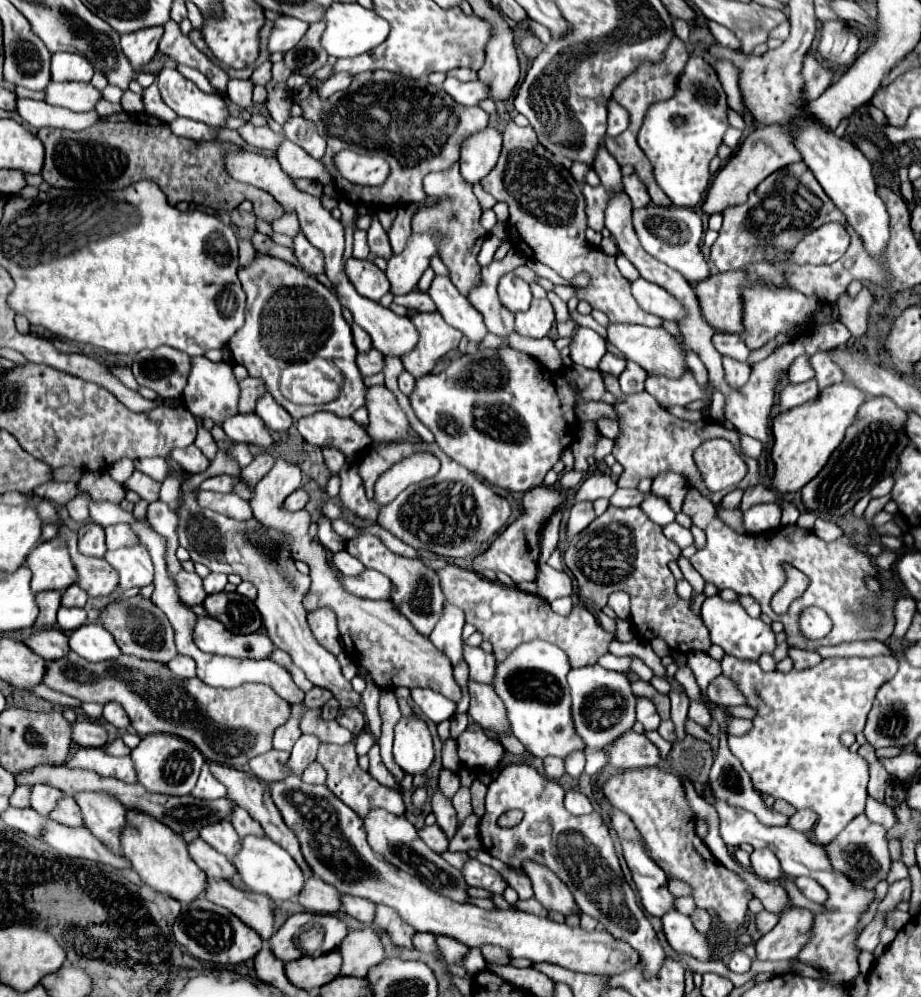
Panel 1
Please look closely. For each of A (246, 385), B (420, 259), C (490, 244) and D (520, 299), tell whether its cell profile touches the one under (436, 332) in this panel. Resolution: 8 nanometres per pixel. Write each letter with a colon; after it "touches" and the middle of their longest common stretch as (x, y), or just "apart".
A: apart
B: apart
C: apart
D: apart

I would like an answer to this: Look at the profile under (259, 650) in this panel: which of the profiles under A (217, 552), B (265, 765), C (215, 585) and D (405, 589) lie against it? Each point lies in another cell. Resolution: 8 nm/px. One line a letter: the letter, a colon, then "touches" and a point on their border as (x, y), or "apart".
A: touches (270, 639)
B: apart
C: apart
D: apart

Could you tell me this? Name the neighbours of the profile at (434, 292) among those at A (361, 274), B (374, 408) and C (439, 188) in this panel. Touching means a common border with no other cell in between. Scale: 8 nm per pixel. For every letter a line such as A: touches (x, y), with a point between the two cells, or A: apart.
A: apart
B: apart
C: touches (456, 287)

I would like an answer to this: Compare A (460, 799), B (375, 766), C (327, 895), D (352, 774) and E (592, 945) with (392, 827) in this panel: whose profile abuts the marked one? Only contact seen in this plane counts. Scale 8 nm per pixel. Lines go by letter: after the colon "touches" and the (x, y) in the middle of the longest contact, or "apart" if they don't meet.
A: apart
B: apart
C: apart
D: touches (384, 810)
E: touches (407, 872)

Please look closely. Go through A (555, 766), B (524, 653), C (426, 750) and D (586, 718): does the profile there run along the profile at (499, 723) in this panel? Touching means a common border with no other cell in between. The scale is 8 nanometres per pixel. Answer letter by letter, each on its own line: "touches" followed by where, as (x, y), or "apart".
A: apart
B: touches (504, 706)
C: apart
D: apart

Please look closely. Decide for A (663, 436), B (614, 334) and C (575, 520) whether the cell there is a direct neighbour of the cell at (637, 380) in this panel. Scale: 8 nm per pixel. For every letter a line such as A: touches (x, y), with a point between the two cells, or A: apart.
A: touches (623, 392)
B: touches (639, 365)
C: apart

